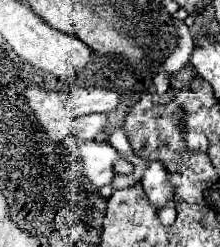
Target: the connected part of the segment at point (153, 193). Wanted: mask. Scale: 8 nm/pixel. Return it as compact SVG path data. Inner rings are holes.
M161 160L147 162L147 168L143 170L143 176L139 182L149 202L153 204L161 224L173 224L177 218L175 186L171 184L171 174L167 172L165 164Z

